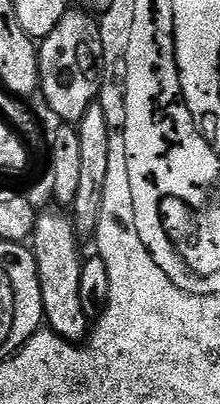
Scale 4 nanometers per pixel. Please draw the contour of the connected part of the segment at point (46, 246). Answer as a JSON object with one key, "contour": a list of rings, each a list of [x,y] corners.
{"contour":[[[62,213],[37,214],[32,234],[32,252],[36,259],[40,295],[42,296],[42,316],[45,324],[57,337],[71,343],[85,342],[91,328],[91,318],[86,316],[80,303],[80,275],[83,254],[78,254],[80,238],[74,231],[73,220]]]}

